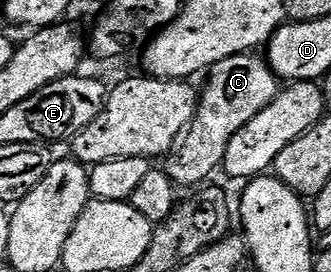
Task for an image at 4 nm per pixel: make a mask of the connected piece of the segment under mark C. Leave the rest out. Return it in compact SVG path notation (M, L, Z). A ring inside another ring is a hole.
M258 54L224 58L224 62L216 62L216 66L209 69L206 78L206 85L201 85L198 107L190 118L190 125L180 133L164 157L164 171L179 189L205 185L209 181L206 179L221 169L228 142L232 142L235 134L248 126L248 122L252 122L264 106L276 99L280 91L279 76Z

